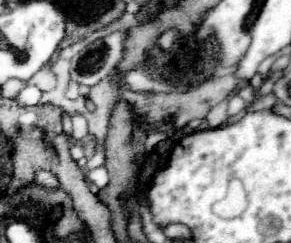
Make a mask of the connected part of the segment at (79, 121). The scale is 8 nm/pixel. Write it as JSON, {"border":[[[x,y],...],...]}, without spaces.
{"border":[[[75,113],[71,117],[73,136],[75,139],[82,139],[88,134],[88,124],[83,115]]]}

